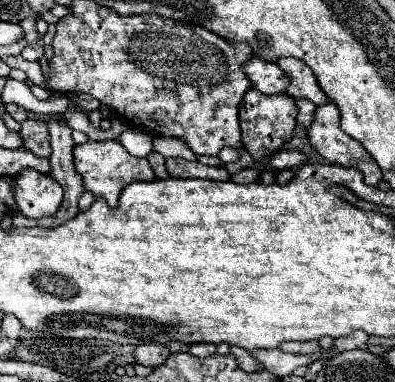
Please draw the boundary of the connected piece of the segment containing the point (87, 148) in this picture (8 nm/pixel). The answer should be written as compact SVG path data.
M87 141L83 145L75 145L73 149L75 157L75 169L83 177L85 191L93 193L95 197L101 197L109 203L109 207L117 207L119 195L123 187L127 187L133 181L155 181L155 175L151 177L151 167L147 159L137 159L127 153L127 149L119 141Z

